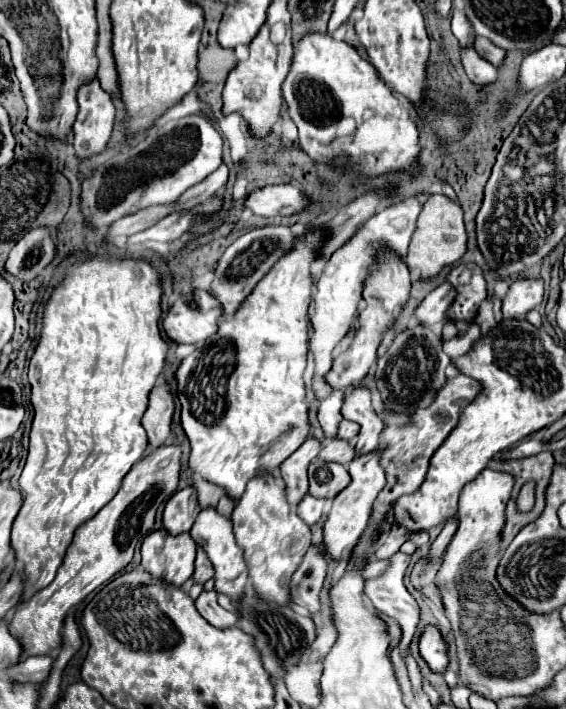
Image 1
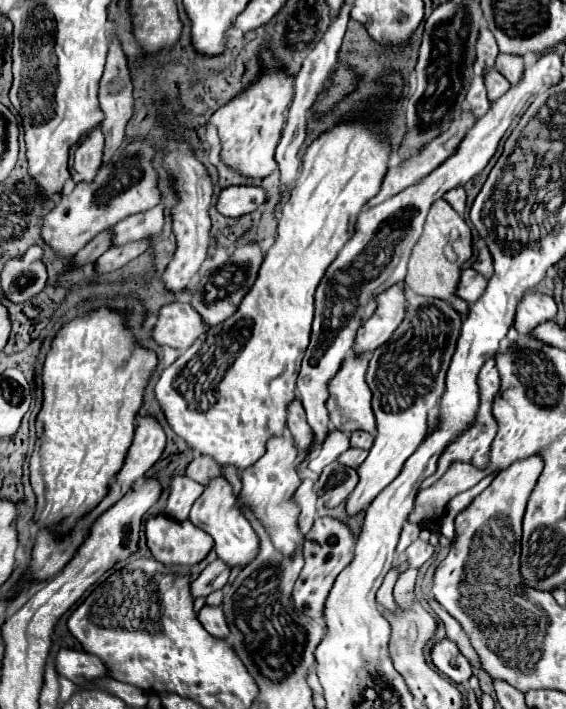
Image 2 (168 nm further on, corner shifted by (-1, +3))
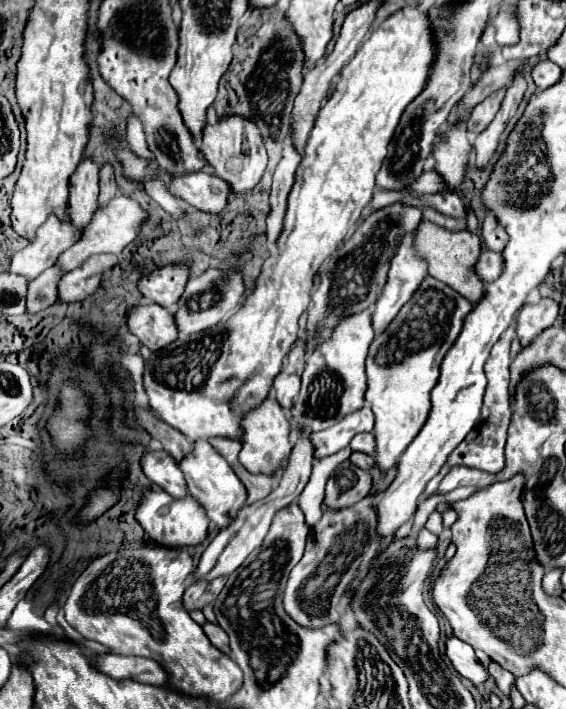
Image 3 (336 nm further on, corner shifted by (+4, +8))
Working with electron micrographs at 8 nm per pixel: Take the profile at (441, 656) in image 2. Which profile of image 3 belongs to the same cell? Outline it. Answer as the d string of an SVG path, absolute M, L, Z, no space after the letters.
M449 637L447 639L447 657L451 659L453 667L463 677L467 677L473 685L481 685L481 683L485 683L489 679L489 673L477 661L477 655L475 655L473 647L467 645L467 643L463 643L461 639L457 639L457 637Z

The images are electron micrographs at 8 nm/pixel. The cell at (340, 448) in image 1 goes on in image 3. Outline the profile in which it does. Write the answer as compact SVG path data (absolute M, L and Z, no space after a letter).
M351 453L349 461L351 461L351 463L355 463L357 467L361 467L363 471L369 471L369 469L375 465L373 457L371 457L371 455L365 455L365 453Z

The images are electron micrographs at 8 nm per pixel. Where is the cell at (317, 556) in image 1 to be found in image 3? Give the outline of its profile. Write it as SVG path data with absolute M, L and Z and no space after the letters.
M377 495L363 499L347 509L325 509L323 519L309 531L305 555L299 565L293 567L283 609L293 621L307 629L319 629L329 623L339 623L339 605L351 587L357 571L375 557L379 551L377 535Z

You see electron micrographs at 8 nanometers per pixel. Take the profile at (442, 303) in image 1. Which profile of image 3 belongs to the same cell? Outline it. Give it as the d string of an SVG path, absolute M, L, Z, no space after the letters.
M483 249L481 257L479 257L479 263L477 263L477 273L479 277L485 281L485 283L491 283L495 281L499 275L501 275L501 269L503 269L503 263L505 259L501 259L501 253L493 253L489 249Z

